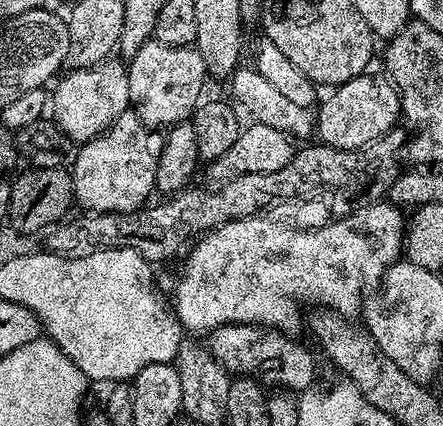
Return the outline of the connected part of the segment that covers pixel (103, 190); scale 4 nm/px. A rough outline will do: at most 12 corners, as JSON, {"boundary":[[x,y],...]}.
{"boundary":[[122,114],[83,142],[72,196],[134,213],[153,196],[164,133]]}

